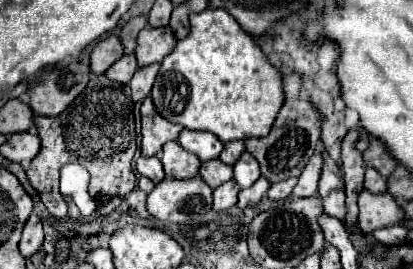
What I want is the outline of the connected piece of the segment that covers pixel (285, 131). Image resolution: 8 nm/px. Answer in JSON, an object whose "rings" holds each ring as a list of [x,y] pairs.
{"rings":[[[289,73],[283,77],[283,93],[285,103],[271,127],[271,133],[257,139],[245,139],[245,149],[259,161],[261,175],[269,179],[269,183],[277,183],[289,177],[299,177],[307,161],[315,151],[315,139],[307,139],[307,135],[321,133],[321,115],[319,111],[301,95],[301,77],[297,73]]]}

